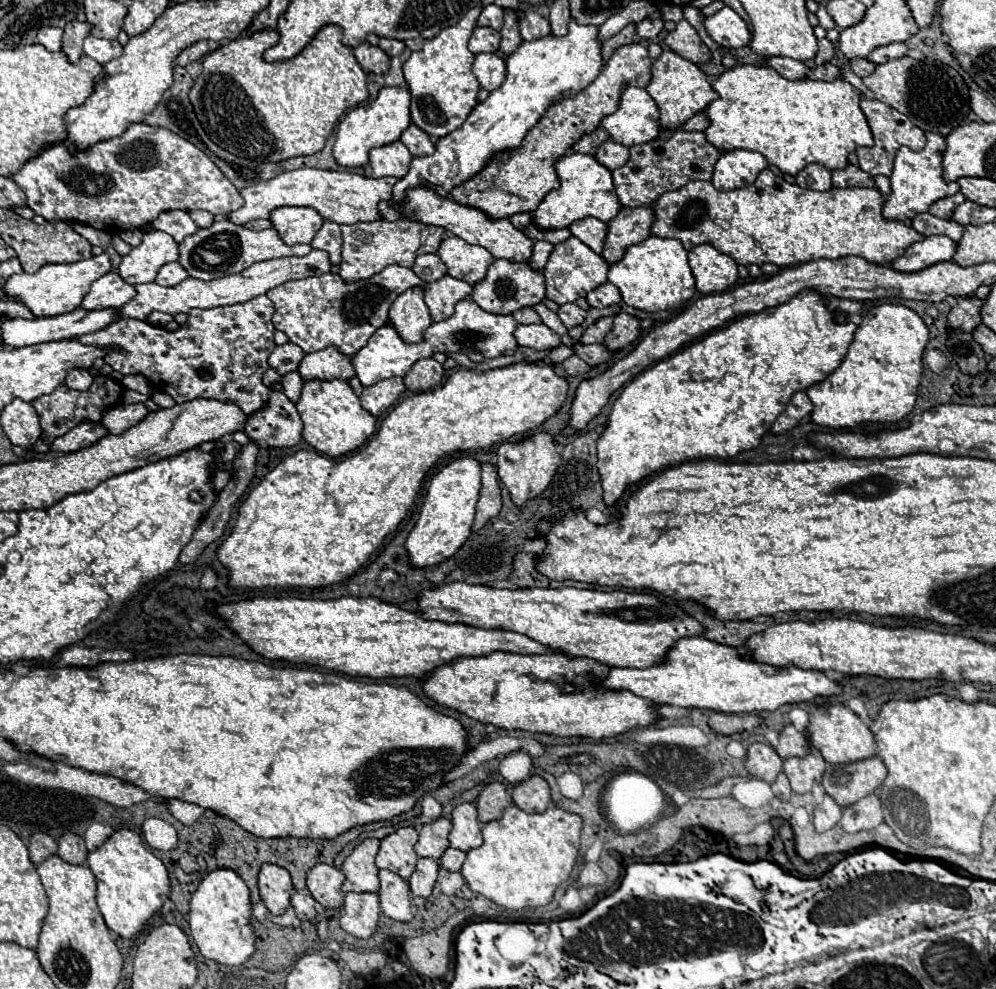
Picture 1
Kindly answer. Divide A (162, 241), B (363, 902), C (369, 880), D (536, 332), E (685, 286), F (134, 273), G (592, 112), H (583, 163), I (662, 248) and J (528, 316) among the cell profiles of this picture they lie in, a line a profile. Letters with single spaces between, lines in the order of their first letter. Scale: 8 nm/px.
A F
B
C
D
E I
G
H
J

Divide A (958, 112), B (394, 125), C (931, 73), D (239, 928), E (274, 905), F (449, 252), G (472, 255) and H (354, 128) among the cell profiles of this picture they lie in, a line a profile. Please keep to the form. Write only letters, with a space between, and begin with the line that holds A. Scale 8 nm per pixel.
A C
B H
D
E
F G

